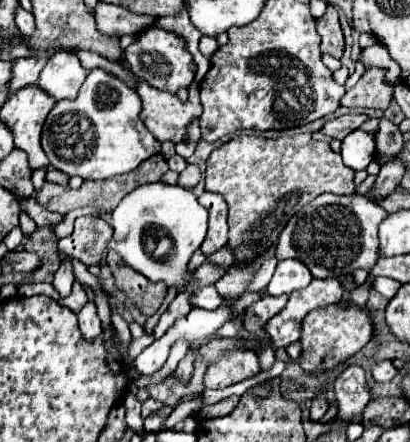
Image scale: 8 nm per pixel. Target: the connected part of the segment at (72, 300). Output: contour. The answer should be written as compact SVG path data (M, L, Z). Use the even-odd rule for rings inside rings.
M78 280L74 281L74 285L72 285L72 293L70 293L68 297L50 297L50 299L60 301L60 305L64 305L64 307L72 309L74 313L78 313L78 311L82 309L82 305L88 301L86 291L84 291L84 287L80 285Z

